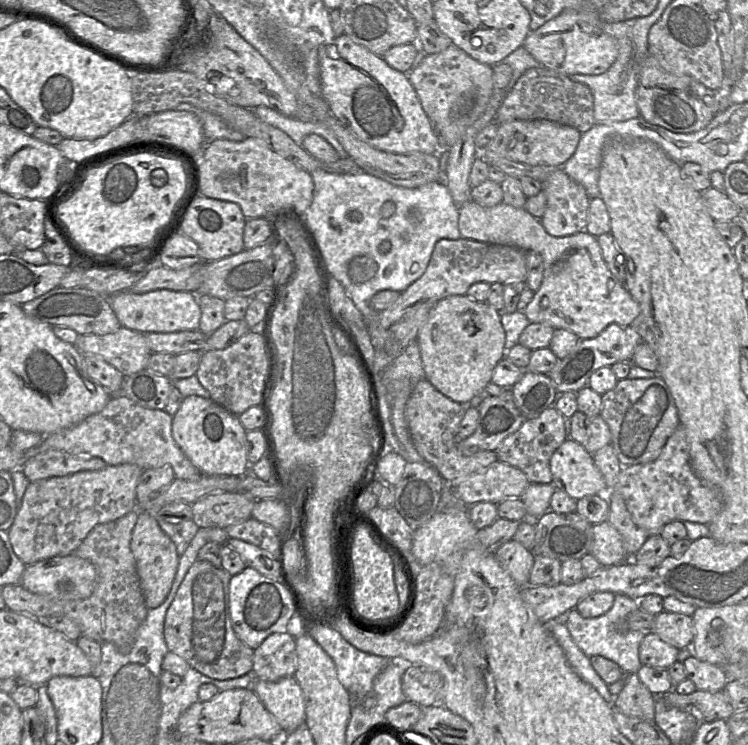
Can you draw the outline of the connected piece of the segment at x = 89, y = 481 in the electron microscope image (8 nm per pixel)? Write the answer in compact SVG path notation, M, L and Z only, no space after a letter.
M135 464L106 465L103 469L96 471L80 471L62 477L52 477L30 482L22 498L15 520L11 528L7 531L13 551L25 565L31 565L51 557L66 556L73 553L96 525L116 520L136 509L136 487L142 473L143 469Z

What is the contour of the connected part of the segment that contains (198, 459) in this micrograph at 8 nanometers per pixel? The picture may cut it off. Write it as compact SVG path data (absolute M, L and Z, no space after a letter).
M200 396L185 397L172 419L174 441L203 475L244 476L249 471L245 435L238 415Z

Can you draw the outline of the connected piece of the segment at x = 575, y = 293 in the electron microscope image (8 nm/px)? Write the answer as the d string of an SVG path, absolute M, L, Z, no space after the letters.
M470 200L459 206L459 231L461 238L515 246L524 252L534 251L541 255L543 281L524 309L530 322L567 329L580 339L588 339L596 337L611 323L634 325L640 313L639 304L607 267L597 237L586 230L555 237L546 231L540 219L523 208L504 202L483 207Z

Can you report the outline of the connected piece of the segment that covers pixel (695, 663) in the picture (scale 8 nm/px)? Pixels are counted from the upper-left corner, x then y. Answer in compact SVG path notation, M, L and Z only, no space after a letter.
M693 654L684 661L686 678L691 680L698 690L718 692L728 682L723 667L699 660Z

